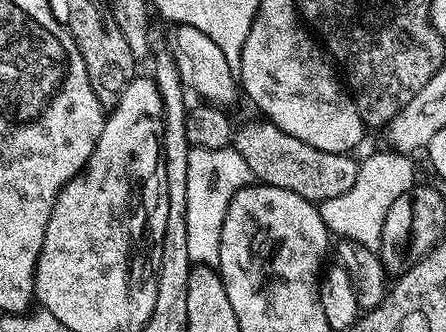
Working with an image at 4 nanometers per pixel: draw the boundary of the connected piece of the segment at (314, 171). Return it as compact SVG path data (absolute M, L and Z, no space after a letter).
M256 118L252 123L243 123L240 127L238 124L233 131L233 149L245 161L252 180L277 189L289 189L289 193L297 193L297 197L305 197L316 205L329 201L329 197L341 197L341 193L353 189L360 164L358 158L354 159L354 154L322 152L283 132L266 118Z

